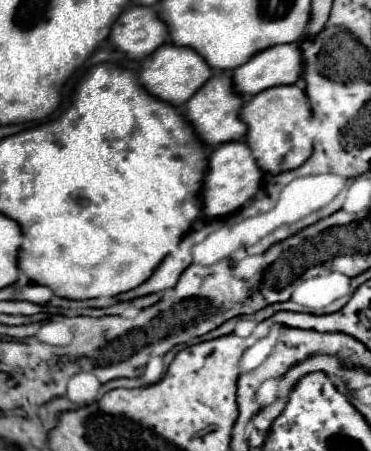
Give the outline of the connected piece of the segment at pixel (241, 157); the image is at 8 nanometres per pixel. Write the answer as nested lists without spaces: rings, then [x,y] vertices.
[[[231,141],[211,149],[205,183],[201,183],[203,215],[209,219],[217,219],[239,211],[245,205],[245,201],[253,199],[253,195],[259,191],[261,179],[263,179],[263,173],[257,165],[253,151],[245,141]]]

